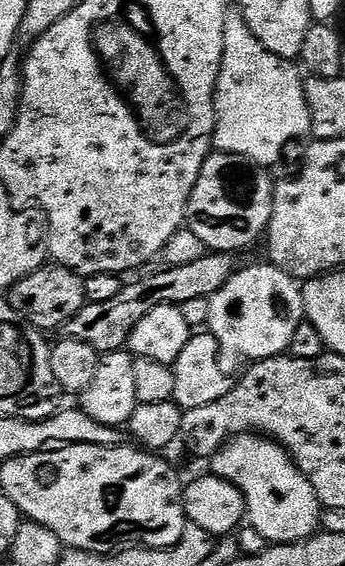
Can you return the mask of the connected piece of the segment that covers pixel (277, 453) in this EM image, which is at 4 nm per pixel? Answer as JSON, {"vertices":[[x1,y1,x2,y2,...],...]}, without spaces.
{"vertices":[[255,432,242,433,226,442,209,458,209,472,232,483,246,497,251,525,270,545,294,545,319,532,324,506,309,479,277,441]]}

